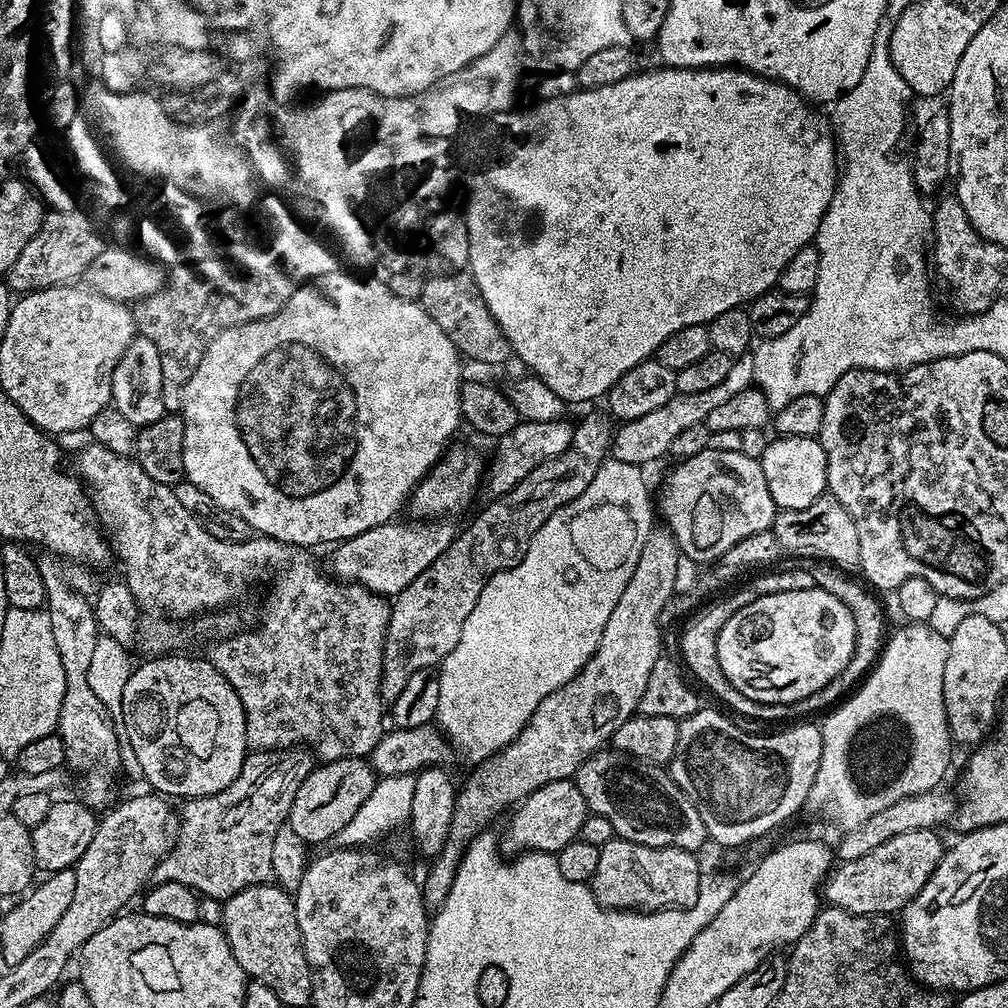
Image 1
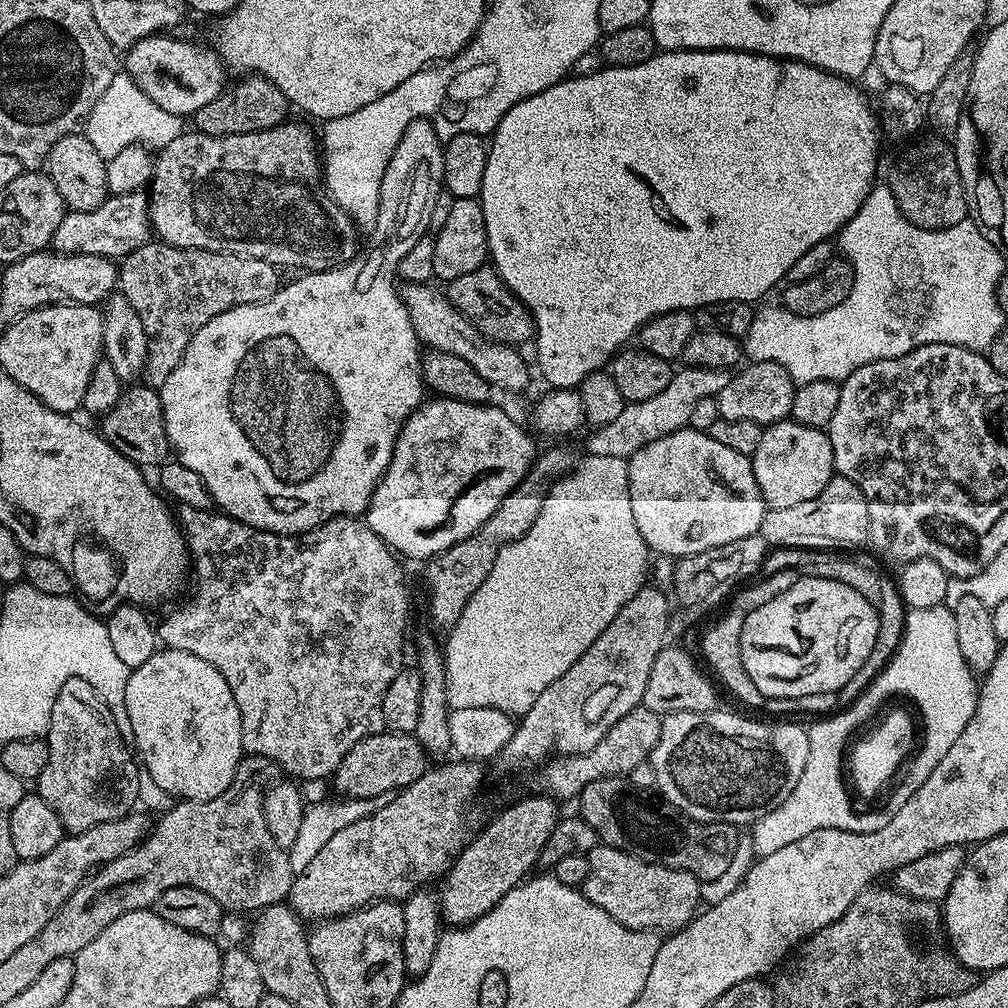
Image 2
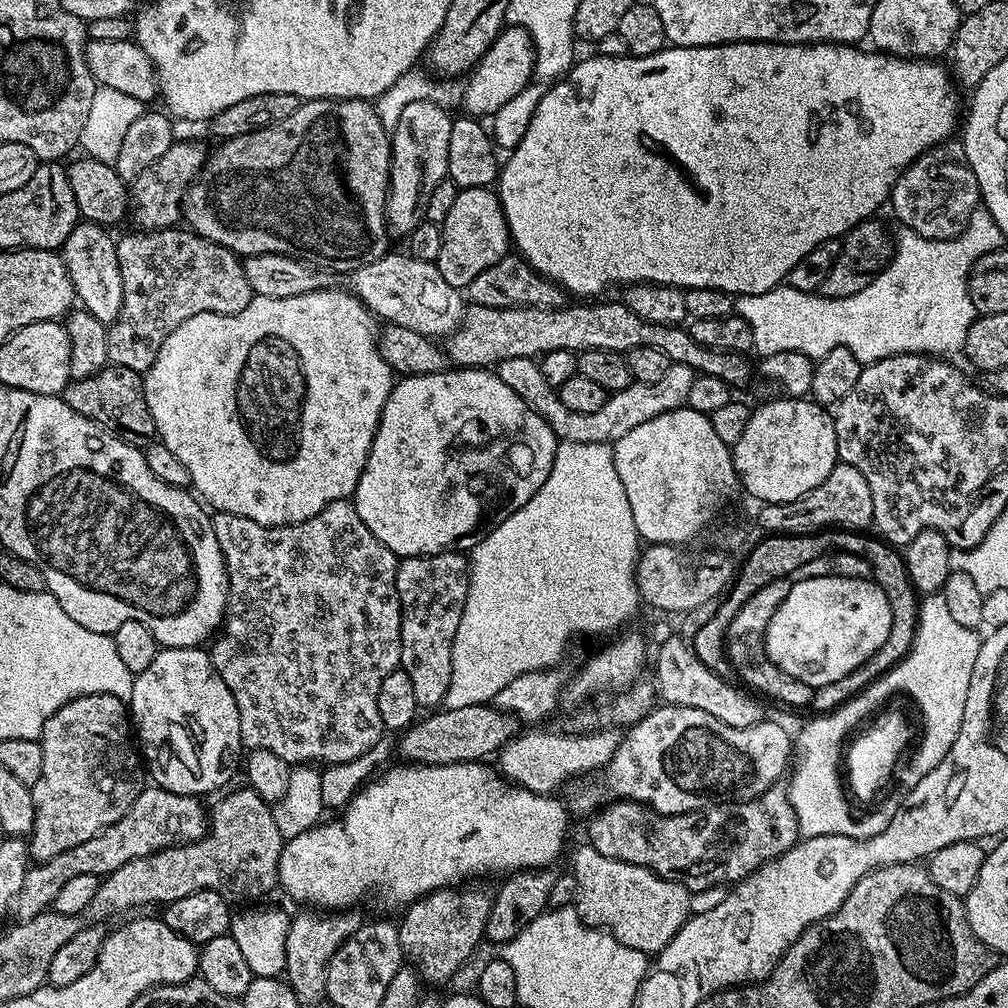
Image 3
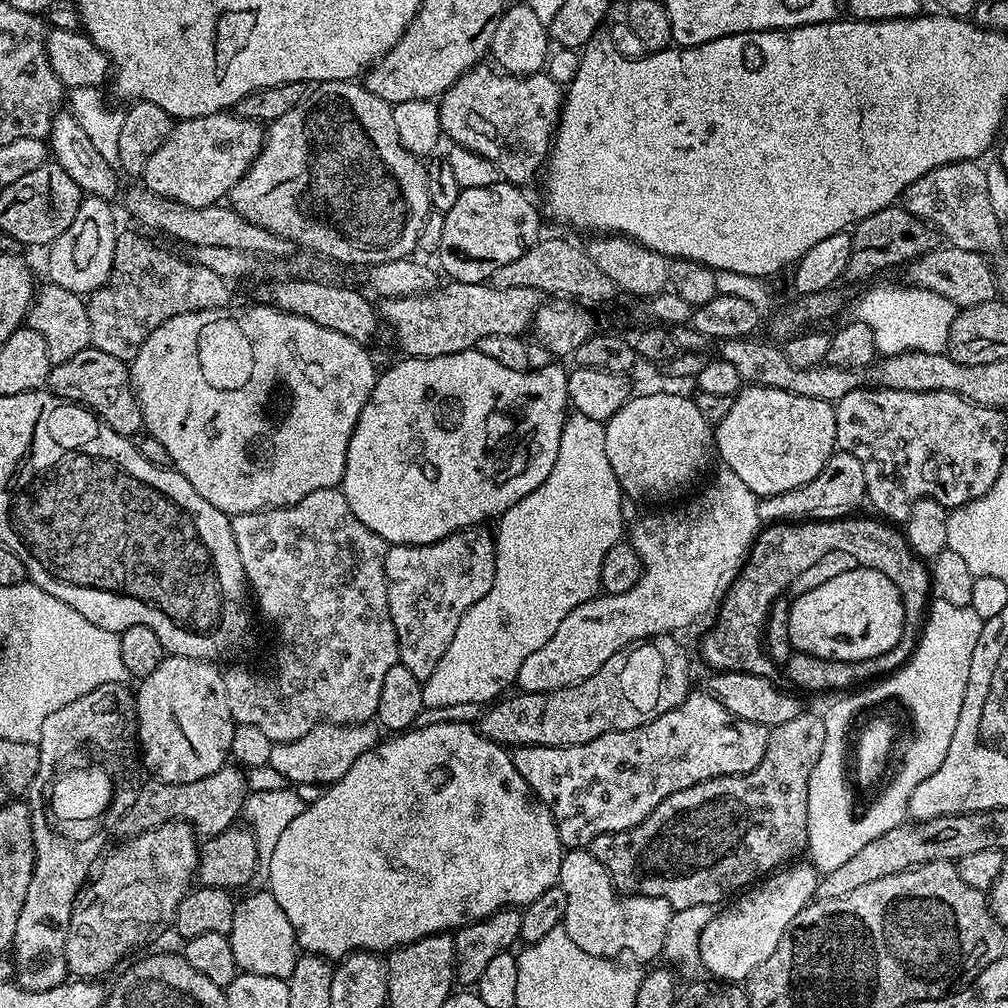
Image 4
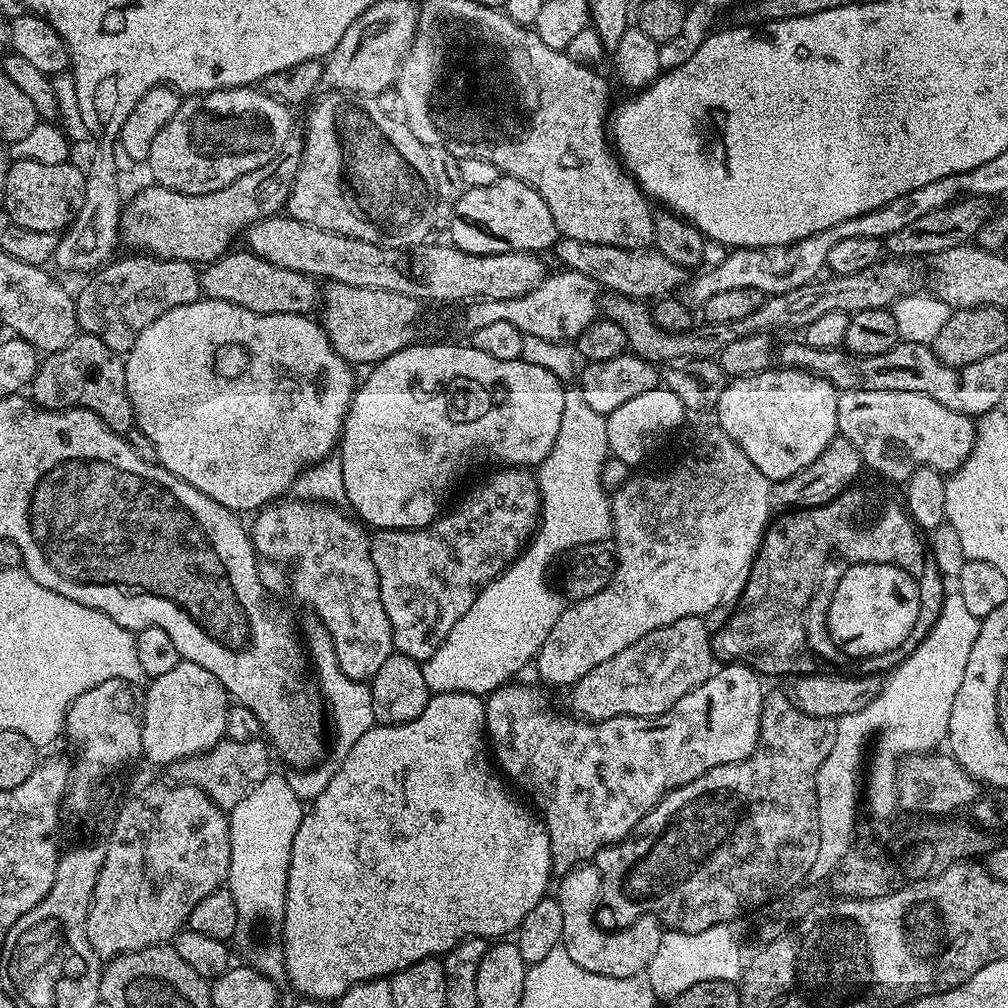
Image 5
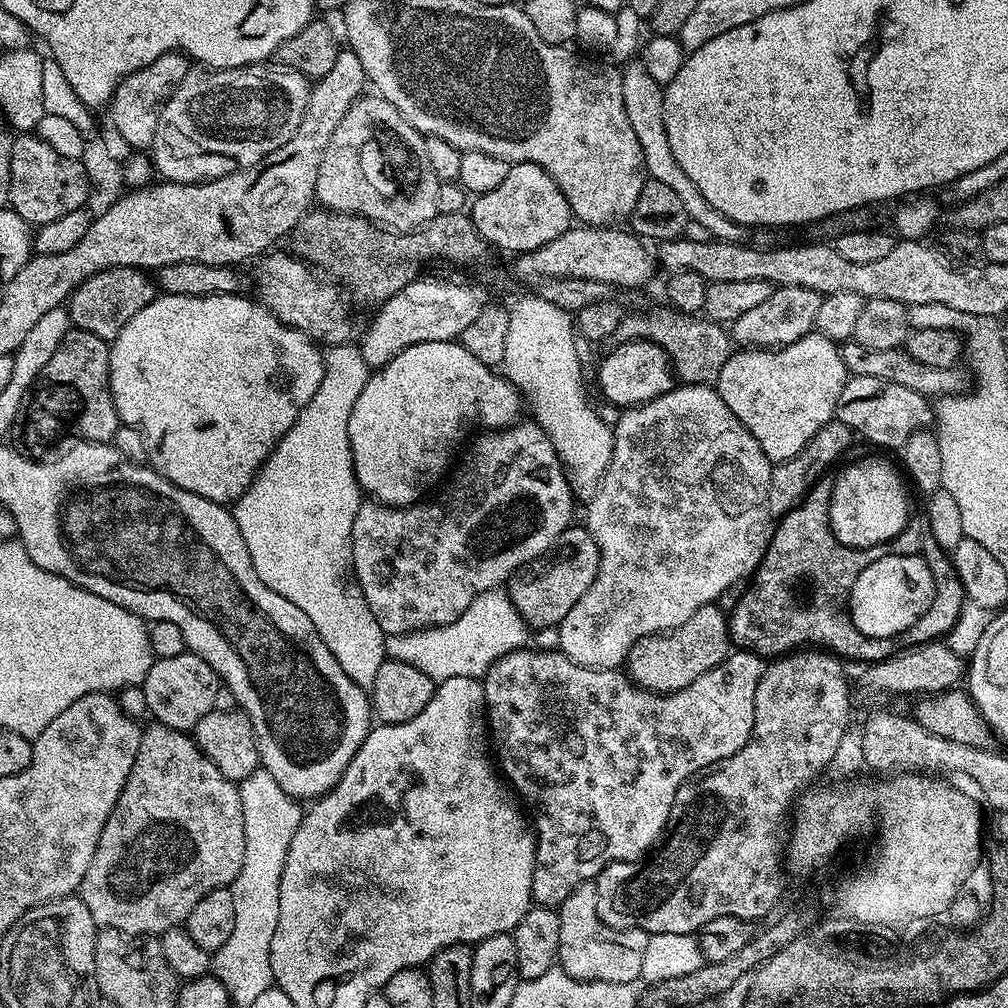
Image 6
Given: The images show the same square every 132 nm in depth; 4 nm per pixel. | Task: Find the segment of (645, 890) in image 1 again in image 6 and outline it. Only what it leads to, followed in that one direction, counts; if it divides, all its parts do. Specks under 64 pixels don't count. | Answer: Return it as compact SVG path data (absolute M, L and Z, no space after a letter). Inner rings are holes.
M579 884L558 905L558 964L576 980L598 982L637 982L641 979L649 933L640 928L611 928L596 913L596 886Z

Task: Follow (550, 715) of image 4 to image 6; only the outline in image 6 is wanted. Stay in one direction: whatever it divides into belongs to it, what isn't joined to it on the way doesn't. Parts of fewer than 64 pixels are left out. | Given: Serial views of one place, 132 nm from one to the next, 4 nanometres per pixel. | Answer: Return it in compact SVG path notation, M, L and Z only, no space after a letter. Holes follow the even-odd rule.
M713 602L694 610L686 622L667 632L657 632L639 640L626 657L626 672L639 687L657 694L676 692L679 688L690 686L694 678L702 678L706 670L714 670L730 655L730 620Z

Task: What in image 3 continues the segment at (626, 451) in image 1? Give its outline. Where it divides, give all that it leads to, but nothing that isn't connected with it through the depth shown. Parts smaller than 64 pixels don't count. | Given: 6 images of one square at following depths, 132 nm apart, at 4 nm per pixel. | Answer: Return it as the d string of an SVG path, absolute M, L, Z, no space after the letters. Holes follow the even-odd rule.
M533 357L506 358L502 363L495 365L495 374L514 393L533 408L538 415L549 424L556 435L557 441L569 440L570 442L598 442L611 445L624 434L630 434L634 426L642 426L642 422L650 422L650 418L658 418L658 414L666 414L675 408L687 405L690 388L694 386L698 373L690 366L672 364L666 370L665 376L658 382L645 384L633 383L626 386L626 390L611 393L602 410L594 410L594 414L578 414L578 410L570 410L562 402L559 391L544 377L543 367Z

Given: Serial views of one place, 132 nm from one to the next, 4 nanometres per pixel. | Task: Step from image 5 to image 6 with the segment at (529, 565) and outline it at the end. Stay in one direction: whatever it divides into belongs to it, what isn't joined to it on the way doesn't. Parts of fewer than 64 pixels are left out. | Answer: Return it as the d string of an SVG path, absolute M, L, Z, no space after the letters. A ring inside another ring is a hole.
M493 590L474 598L466 611L449 624L387 637L386 652L391 659L414 666L414 670L422 670L422 674L437 682L446 678L482 678L495 660L521 651L527 645L524 643L528 635L530 629L512 605L507 591Z

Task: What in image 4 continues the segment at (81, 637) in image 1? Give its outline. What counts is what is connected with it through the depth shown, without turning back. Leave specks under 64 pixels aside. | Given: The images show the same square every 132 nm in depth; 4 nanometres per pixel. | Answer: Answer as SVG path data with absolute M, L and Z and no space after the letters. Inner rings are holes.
M106 684L98 686L97 689L90 690L90 694L82 694L82 698L74 698L74 702L70 702L66 706L62 706L62 710L54 710L54 714L50 714L50 718L46 718L46 722L42 722L42 734L39 738L40 757L38 758L38 774L34 774L34 782L26 793L26 803L28 805L28 813L32 819L32 841L34 842L34 866L32 867L32 873L30 874L30 886L26 886L26 902L22 902L22 914L18 914L18 926L14 930L14 938L12 939L12 946L10 949L10 959L14 969L15 983L20 987L30 990L31 992L41 992L42 990L50 990L54 986L65 983L69 979L70 973L68 970L68 963L66 962L66 934L68 933L68 927L70 926L70 914L72 913L72 907L76 904L76 897L80 895L82 889L89 883L90 877L94 872L94 865L101 859L102 853L105 851L104 843L108 840L108 831L115 826L116 823L121 823L122 818L127 817L128 808L134 802L137 792L140 790L142 783L141 777L136 777L136 764L138 768L138 729L136 727L136 697L133 689L128 684Z

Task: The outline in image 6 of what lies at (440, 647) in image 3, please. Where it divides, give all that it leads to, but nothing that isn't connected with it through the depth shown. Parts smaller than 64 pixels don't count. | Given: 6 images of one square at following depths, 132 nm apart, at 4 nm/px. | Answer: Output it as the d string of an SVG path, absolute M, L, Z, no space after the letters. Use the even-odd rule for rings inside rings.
M523 420L506 428L485 431L485 436L478 437L468 457L461 462L452 485L437 500L425 499L407 508L361 503L354 518L350 568L353 573L356 571L359 595L367 602L378 626L382 626L385 637L456 620L474 598L499 589L513 572L543 556L573 523L572 485L560 462L560 453L539 424Z

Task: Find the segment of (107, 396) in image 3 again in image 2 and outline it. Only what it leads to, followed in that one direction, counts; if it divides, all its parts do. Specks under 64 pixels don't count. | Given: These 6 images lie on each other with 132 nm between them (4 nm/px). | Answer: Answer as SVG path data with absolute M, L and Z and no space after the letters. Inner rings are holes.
M128 386L121 391L120 400L116 405L99 417L98 431L110 442L110 446L114 446L114 450L130 458L130 462L141 466L159 466L170 456L160 393L151 386L136 387L140 386Z

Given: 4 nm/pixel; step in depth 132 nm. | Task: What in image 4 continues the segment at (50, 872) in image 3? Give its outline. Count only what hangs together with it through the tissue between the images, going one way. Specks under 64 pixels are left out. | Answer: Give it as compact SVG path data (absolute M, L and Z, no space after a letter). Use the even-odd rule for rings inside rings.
M225 766L206 778L198 778L198 782L168 784L165 780L149 779L149 784L148 781L141 783L134 802L128 808L127 831L135 834L156 828L168 820L185 820L201 837L214 837L241 819L244 800L250 791L250 785L244 781L243 775L245 773L239 767Z

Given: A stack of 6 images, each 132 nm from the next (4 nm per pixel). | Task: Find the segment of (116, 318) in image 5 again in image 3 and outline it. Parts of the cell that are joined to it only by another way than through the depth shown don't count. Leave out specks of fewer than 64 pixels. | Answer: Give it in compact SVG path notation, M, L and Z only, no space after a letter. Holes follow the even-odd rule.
M184 226L163 228L157 232L135 231L116 240L118 270L122 274L122 310L108 328L108 359L112 364L143 374L154 358L158 358L162 342L166 342L166 338L186 322L186 318L207 312L238 314L246 310L254 293L241 257L230 249L198 236Z

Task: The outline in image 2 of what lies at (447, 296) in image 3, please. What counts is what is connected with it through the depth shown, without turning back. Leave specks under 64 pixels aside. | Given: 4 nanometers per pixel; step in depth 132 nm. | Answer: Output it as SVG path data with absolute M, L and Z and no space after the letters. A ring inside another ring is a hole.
M407 283L402 290L403 302L407 306L411 325L414 326L415 336L419 338L421 345L430 350L444 350L465 359L491 387L500 386L508 392L522 391L530 380L530 372L525 360L519 354L521 351L513 345L493 344L485 339L477 328L449 302L447 295L433 286L435 285L429 283Z

